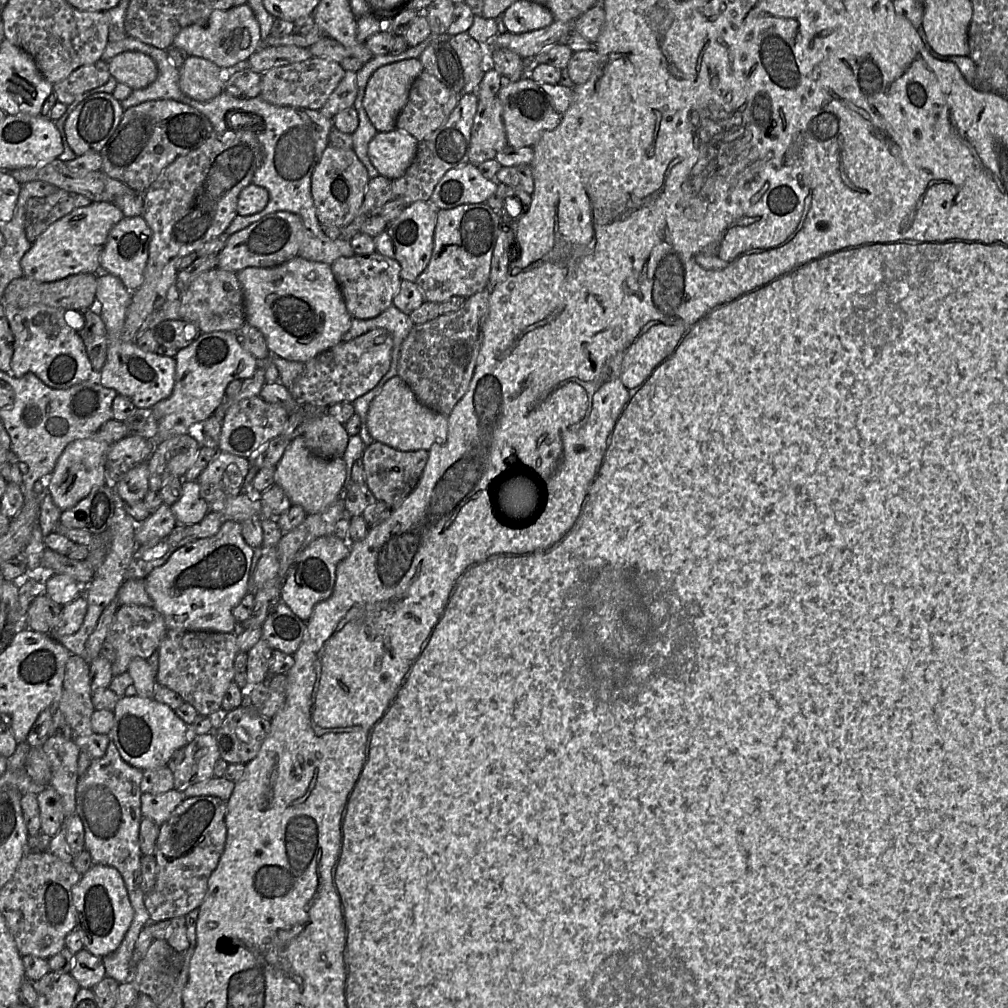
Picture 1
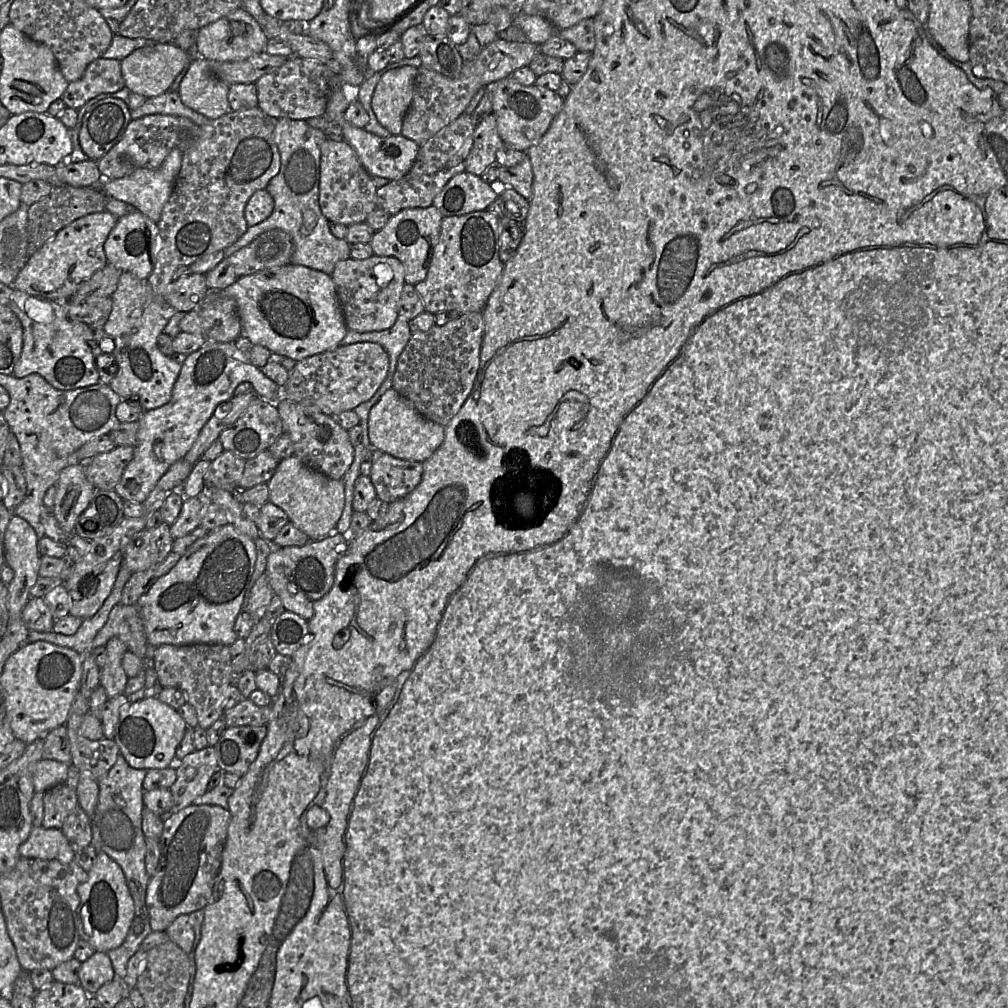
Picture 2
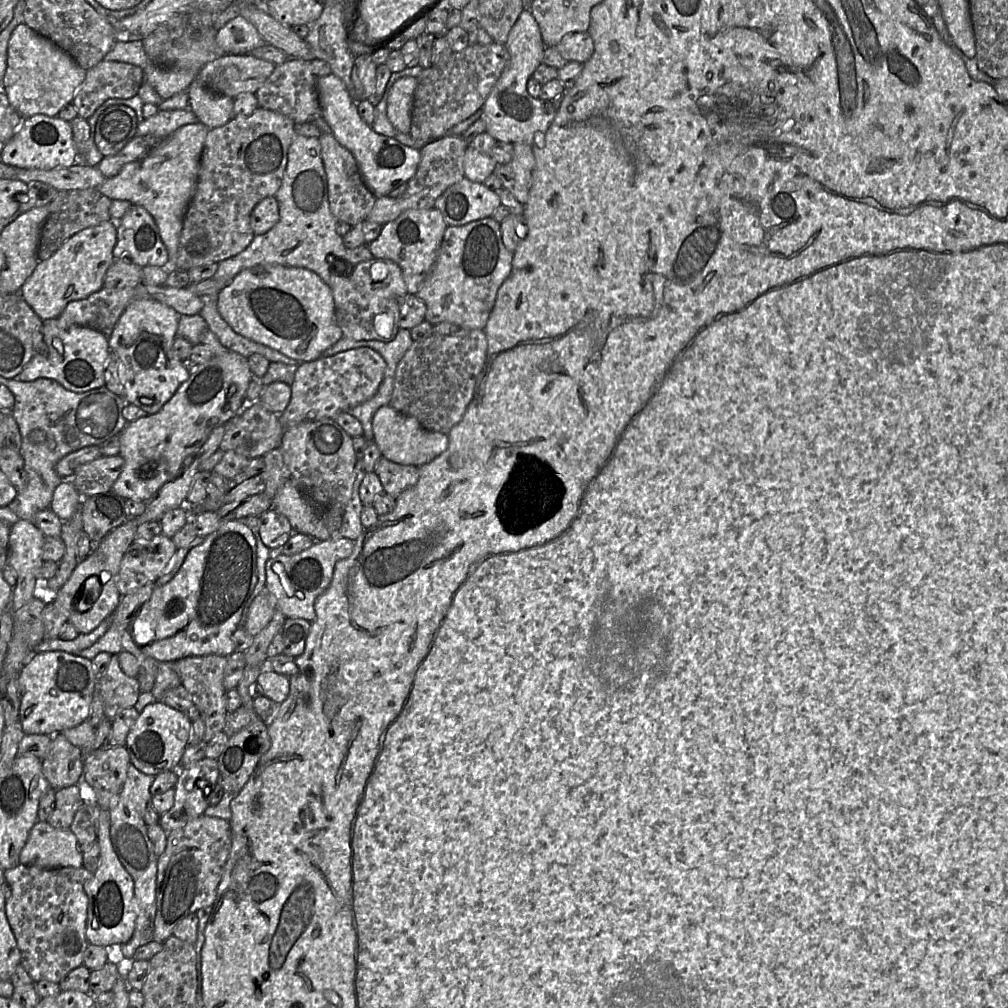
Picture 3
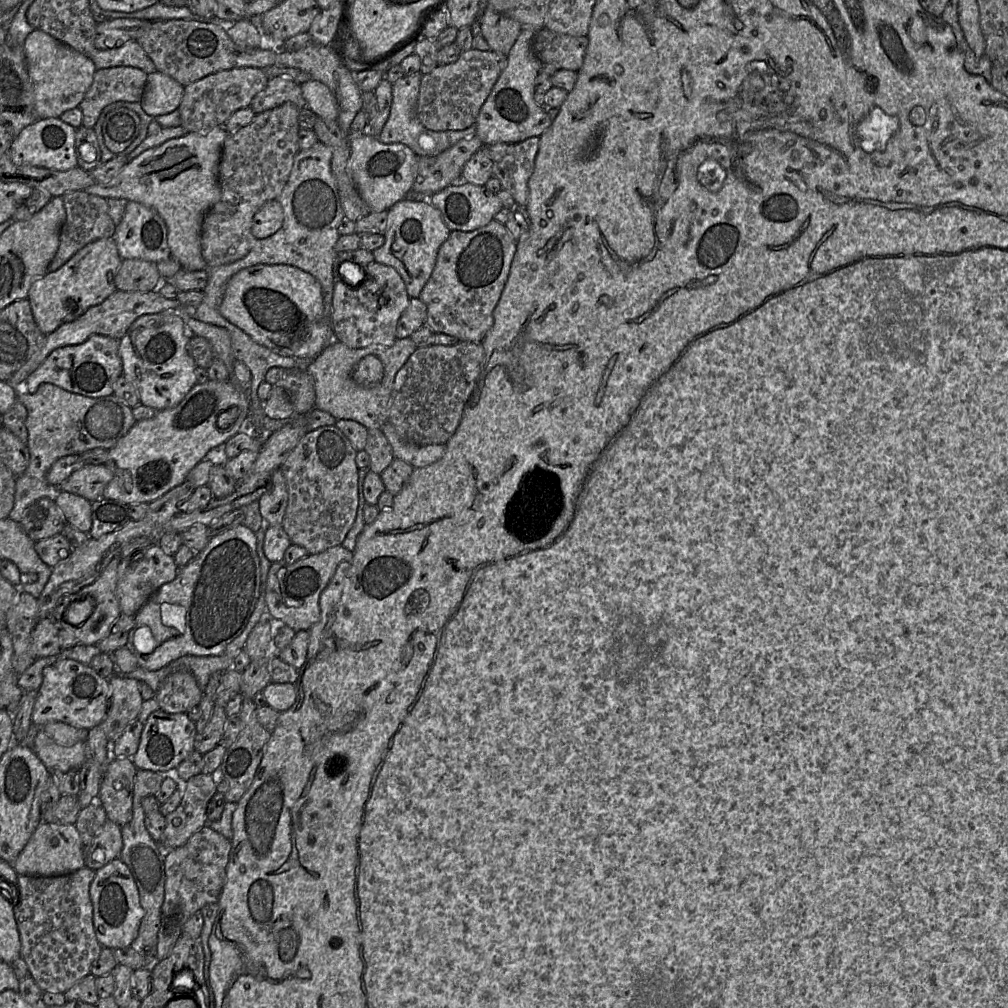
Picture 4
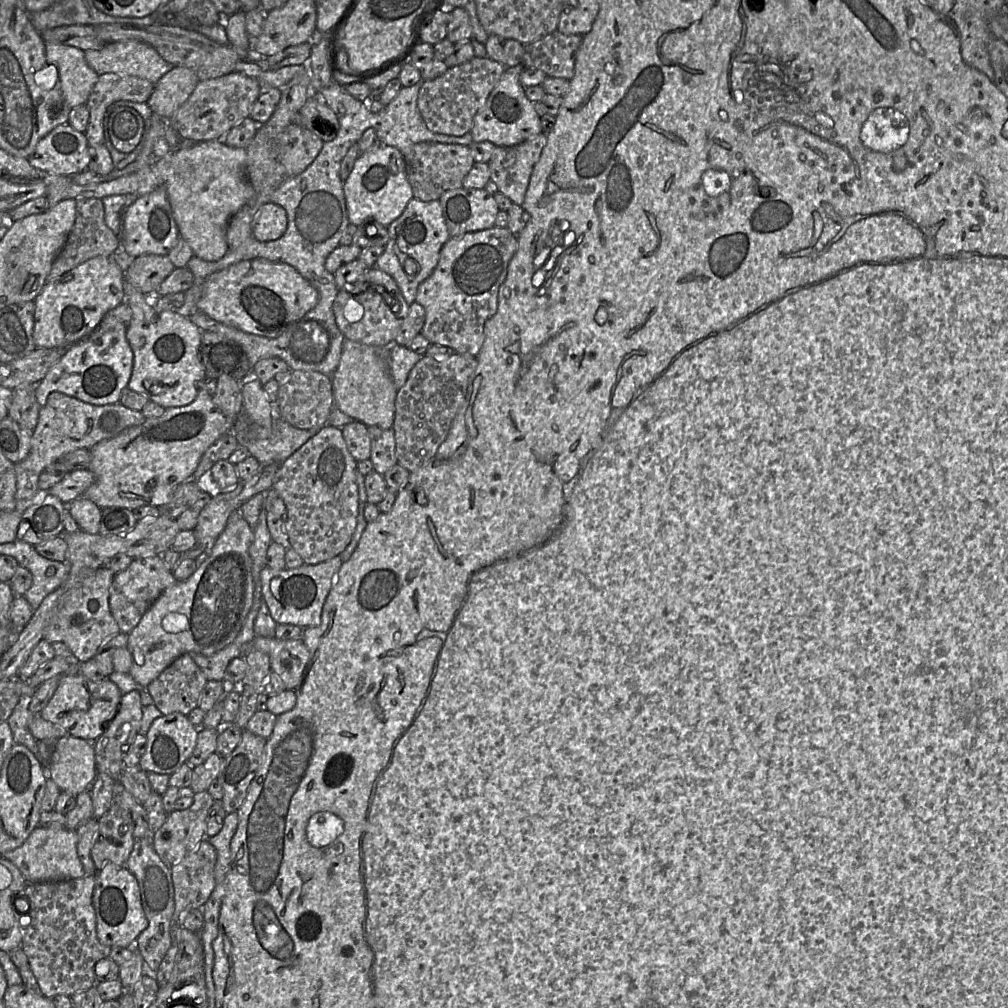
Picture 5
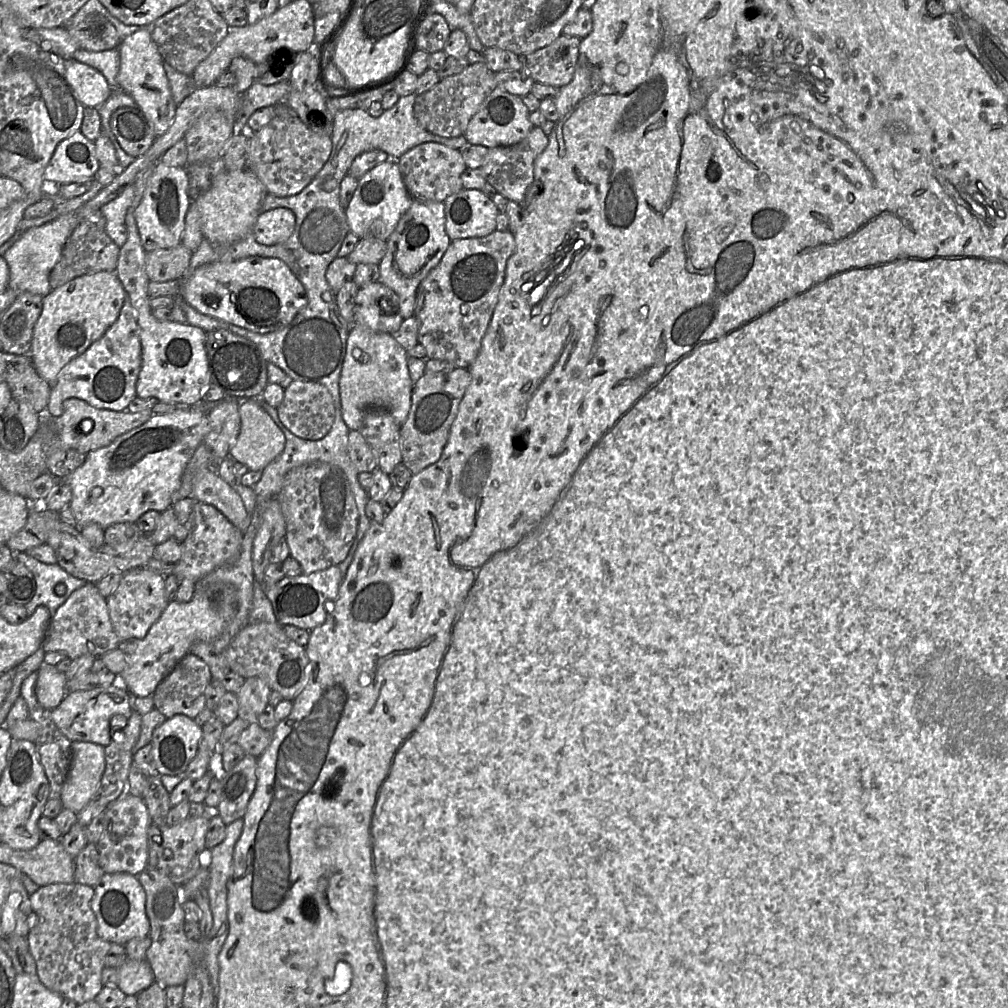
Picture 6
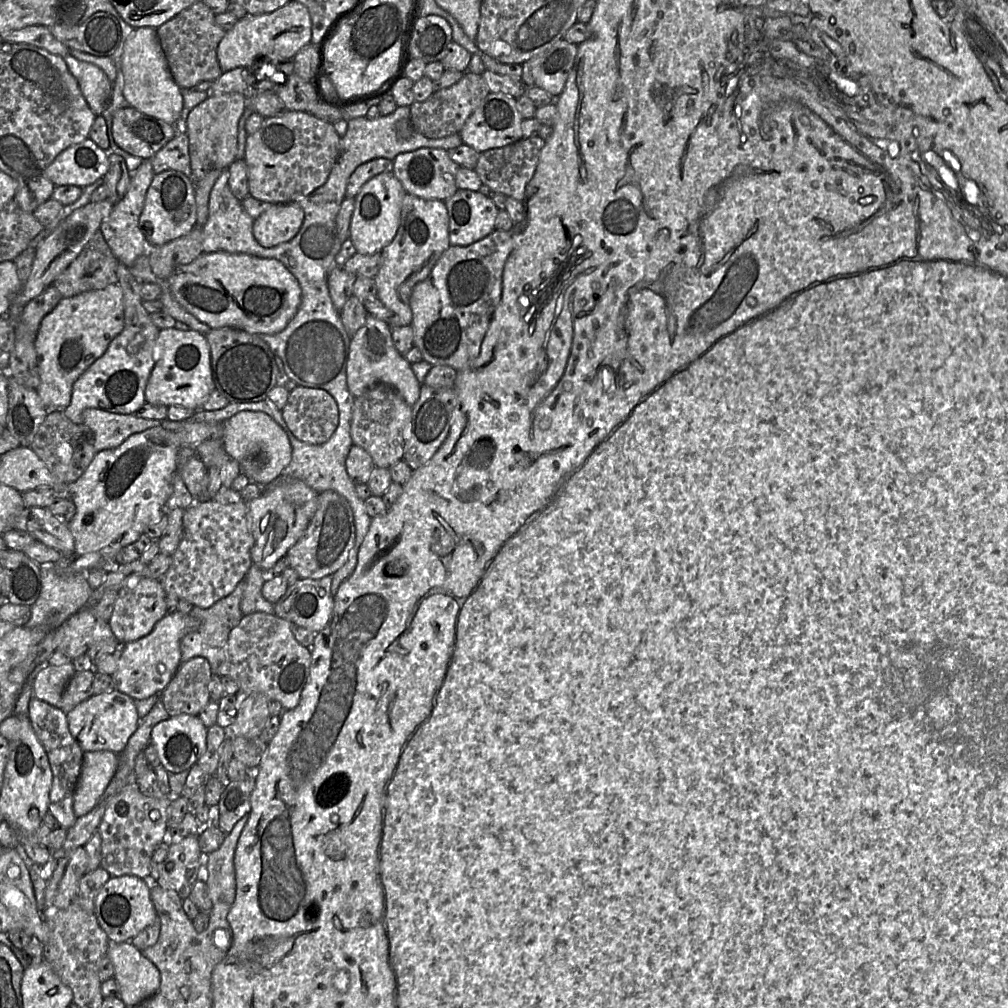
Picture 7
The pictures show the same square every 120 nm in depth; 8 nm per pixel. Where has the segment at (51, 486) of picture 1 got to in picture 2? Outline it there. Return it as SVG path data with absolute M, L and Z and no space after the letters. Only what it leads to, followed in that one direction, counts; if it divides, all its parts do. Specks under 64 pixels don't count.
M82 463L66 466L60 472L55 488L51 512L68 535L76 534L77 519L89 506L96 489L88 481Z

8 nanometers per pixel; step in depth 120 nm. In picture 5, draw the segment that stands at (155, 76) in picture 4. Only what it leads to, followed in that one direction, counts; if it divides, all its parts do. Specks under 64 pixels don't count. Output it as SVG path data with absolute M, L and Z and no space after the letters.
M174 67L154 85L147 101L153 114L170 119L200 82L197 74L185 67Z

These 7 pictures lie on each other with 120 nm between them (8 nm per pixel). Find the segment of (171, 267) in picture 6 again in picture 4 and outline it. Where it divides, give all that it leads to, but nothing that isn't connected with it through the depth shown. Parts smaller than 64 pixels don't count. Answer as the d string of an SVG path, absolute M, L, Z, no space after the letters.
M123 259L114 282L118 291L149 292L155 289L161 278L156 263L141 259Z

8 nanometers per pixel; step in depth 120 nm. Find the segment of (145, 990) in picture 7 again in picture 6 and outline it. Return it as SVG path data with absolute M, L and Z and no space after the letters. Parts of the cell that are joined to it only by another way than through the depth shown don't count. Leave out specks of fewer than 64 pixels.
M127 958L118 968L117 987L127 996L137 996L155 982L153 970L148 961Z

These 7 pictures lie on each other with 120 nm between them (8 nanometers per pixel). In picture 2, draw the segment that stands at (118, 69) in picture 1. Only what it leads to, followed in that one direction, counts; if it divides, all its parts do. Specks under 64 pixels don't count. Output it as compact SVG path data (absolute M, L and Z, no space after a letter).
M151 44L133 51L121 60L121 72L125 87L133 93L155 97L169 91L177 76L187 70L192 61L191 55L174 44Z

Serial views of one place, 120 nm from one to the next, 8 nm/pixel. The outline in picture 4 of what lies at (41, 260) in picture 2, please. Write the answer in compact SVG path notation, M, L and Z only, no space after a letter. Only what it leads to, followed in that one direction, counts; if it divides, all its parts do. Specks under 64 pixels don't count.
M114 238L100 239L87 244L74 254L63 266L53 272L47 272L31 285L27 299L39 330L44 334L56 330L64 323L72 322L82 316L89 308L102 303L117 291L114 278L122 262Z

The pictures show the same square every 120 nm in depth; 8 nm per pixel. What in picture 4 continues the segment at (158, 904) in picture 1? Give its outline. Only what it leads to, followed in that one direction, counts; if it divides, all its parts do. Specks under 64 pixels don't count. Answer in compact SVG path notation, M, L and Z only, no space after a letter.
M205 825L180 847L165 851L165 896L161 907L156 960L169 955L182 935L184 923L194 913L211 903L217 903L226 881L226 868L231 841Z

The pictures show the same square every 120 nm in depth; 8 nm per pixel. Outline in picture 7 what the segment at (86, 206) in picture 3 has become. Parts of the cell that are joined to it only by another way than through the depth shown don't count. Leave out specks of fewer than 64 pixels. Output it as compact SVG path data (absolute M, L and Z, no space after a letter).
M98 230L52 285L65 298L103 289L117 283L118 263L102 232Z

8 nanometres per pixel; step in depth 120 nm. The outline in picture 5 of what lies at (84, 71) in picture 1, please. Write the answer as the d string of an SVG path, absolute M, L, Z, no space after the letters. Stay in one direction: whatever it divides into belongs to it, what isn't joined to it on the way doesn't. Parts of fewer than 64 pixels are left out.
M106 73L99 75L96 84L94 85L87 102L85 105L89 110L89 122L87 129L84 132L88 145L97 146L99 144L104 144L103 135L103 116L107 108L117 101L132 101L137 103L147 102L154 85L148 80L130 75L120 75L115 73Z

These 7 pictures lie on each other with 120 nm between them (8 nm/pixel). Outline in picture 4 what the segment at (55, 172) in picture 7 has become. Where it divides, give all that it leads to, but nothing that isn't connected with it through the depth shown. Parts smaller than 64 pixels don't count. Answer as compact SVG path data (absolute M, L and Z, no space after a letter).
M39 118L26 126L13 140L8 150L16 165L30 165L58 171L66 171L78 166L75 150L76 129L60 118Z

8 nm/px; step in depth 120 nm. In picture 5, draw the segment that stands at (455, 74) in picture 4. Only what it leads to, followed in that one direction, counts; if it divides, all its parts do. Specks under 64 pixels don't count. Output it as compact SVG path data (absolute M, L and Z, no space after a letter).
M473 57L468 62L448 68L447 71L429 81L423 81L418 94L418 109L427 128L438 134L462 136L471 131L476 113L485 104L490 92L498 84L506 67L488 57Z

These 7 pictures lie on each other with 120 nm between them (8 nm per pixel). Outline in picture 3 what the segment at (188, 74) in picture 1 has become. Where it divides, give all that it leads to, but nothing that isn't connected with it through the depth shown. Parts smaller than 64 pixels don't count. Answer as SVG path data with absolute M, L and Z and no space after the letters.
M196 79L186 90L188 109L202 124L210 129L228 123L233 117L234 99L213 92Z

